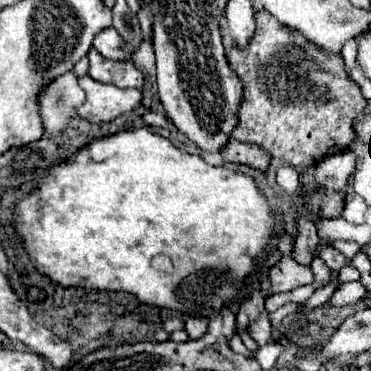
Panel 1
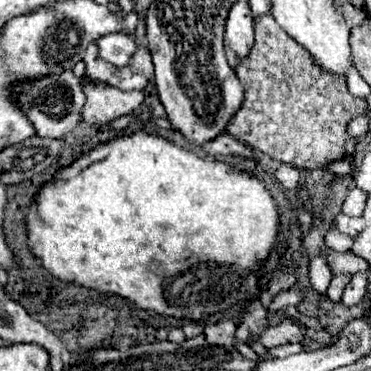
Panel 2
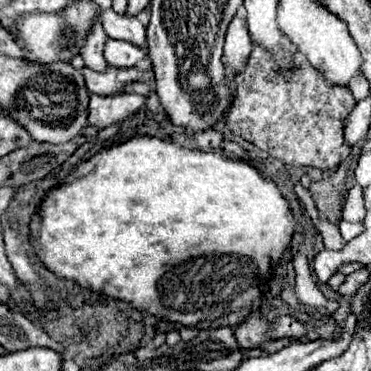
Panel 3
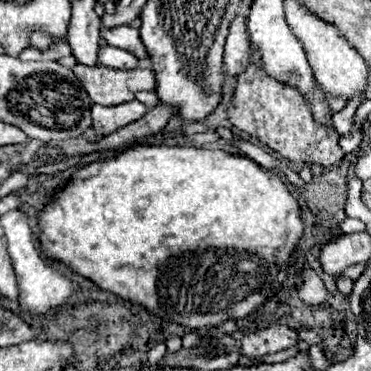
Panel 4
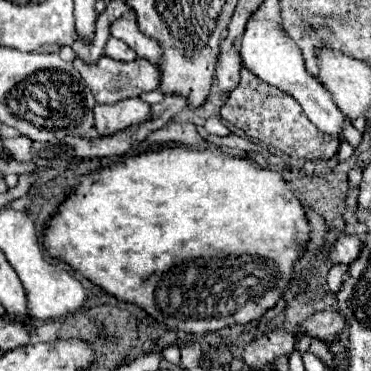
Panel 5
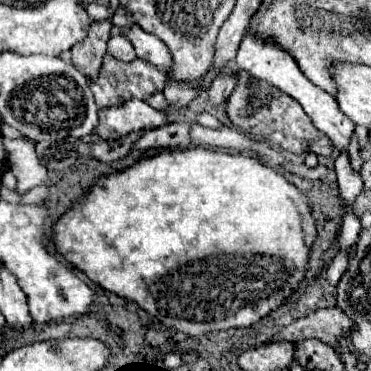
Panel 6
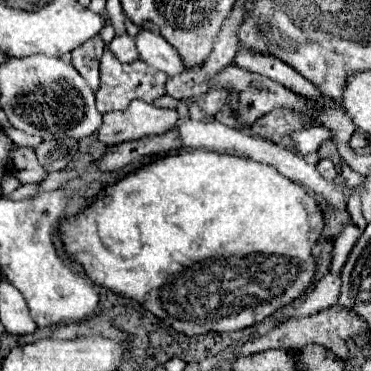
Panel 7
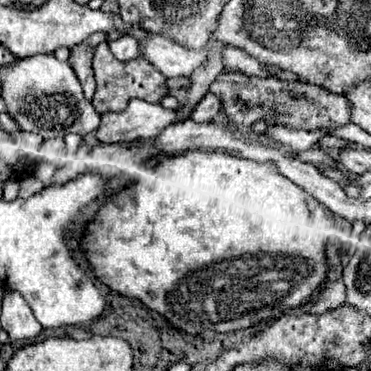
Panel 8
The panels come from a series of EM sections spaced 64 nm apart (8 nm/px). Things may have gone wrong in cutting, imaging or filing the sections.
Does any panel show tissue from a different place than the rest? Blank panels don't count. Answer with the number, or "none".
none

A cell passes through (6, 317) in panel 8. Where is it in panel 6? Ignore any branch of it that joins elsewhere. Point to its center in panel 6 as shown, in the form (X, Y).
(11, 299)

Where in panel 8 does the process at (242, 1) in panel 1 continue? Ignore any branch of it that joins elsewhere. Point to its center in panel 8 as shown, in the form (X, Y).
(210, 106)

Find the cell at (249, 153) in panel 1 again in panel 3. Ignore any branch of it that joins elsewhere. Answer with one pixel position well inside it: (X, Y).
(213, 141)

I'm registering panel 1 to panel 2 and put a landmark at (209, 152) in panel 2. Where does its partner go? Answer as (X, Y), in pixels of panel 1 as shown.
(211, 153)

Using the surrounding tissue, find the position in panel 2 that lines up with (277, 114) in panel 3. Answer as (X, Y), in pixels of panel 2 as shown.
(278, 117)

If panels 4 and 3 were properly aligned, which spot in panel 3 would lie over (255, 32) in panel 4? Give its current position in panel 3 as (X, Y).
(251, 42)

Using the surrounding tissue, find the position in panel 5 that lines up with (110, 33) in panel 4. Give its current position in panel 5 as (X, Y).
(111, 23)

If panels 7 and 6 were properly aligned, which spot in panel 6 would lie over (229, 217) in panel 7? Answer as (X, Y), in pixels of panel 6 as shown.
(229, 217)

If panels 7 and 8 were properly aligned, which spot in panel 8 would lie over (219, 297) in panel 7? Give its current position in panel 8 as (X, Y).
(222, 298)

